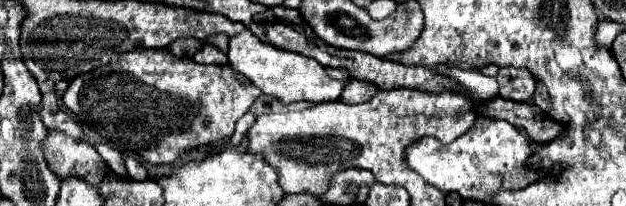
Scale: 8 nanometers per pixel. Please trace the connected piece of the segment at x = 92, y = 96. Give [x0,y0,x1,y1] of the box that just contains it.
[62,48,260,164]

